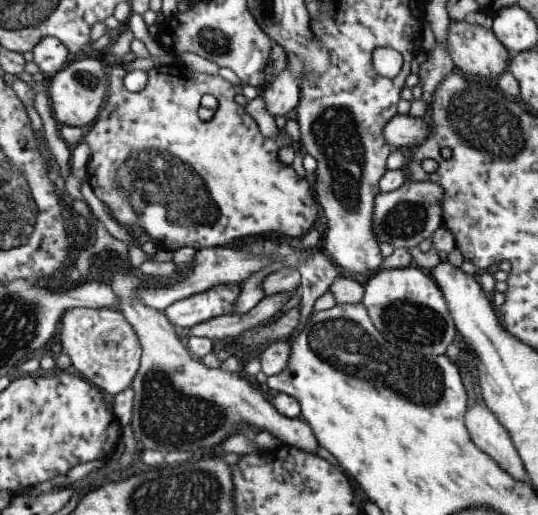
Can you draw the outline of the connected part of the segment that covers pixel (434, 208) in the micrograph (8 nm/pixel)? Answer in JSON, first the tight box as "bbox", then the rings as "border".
{"bbox":[372,181,444,248],"border":[[[432,181],[405,182],[401,187],[393,191],[381,192],[375,196],[373,207],[372,226],[379,243],[392,243],[395,248],[415,247],[423,239],[432,236],[442,225],[444,189],[438,183]]]}

